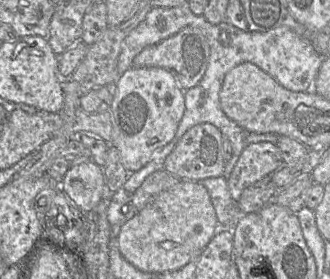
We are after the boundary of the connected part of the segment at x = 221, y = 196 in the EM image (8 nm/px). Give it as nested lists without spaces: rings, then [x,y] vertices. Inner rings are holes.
[[[221,176],[207,178],[200,182],[208,190],[219,224],[227,227],[235,227],[244,213],[240,211],[233,200],[227,179]]]

